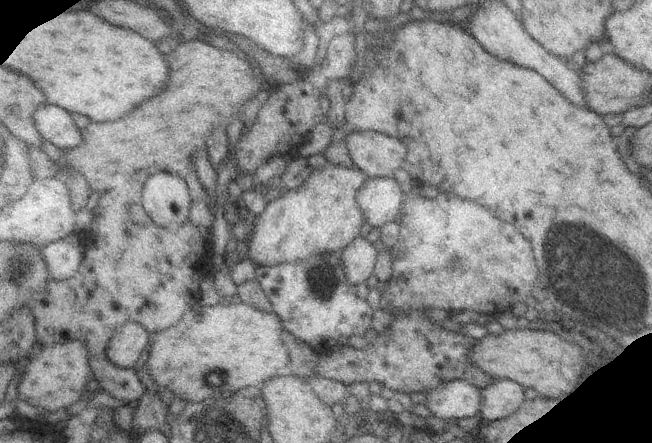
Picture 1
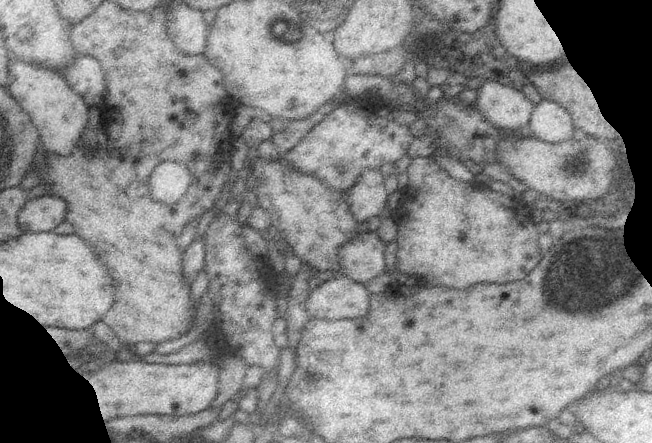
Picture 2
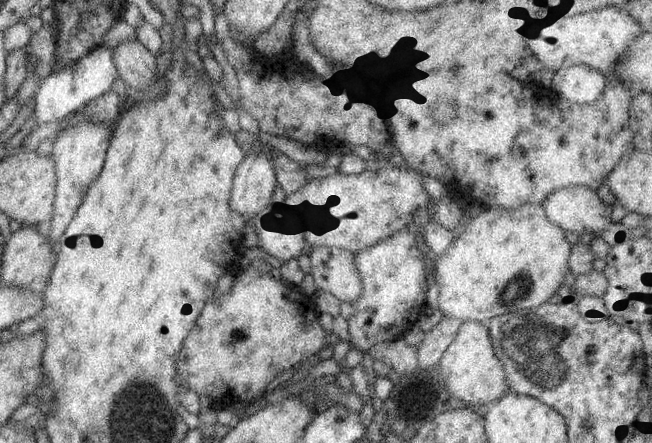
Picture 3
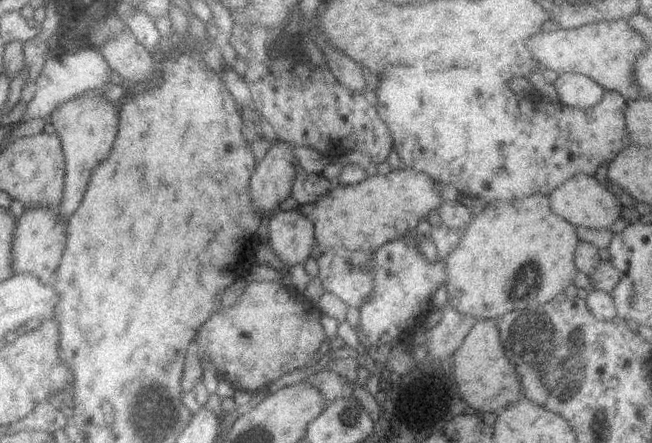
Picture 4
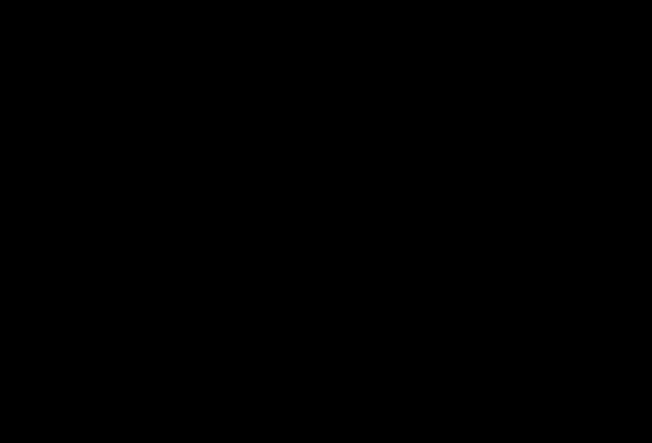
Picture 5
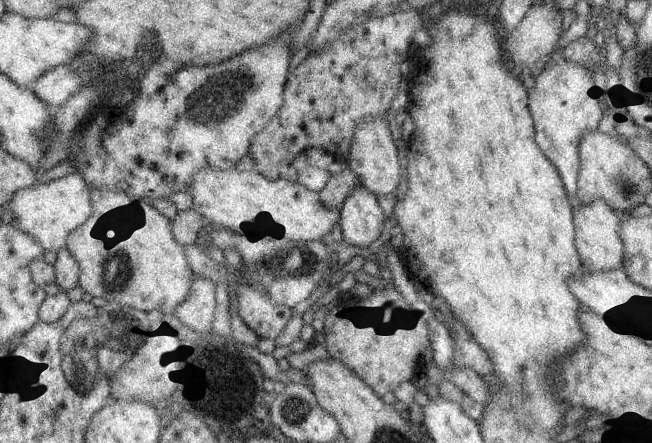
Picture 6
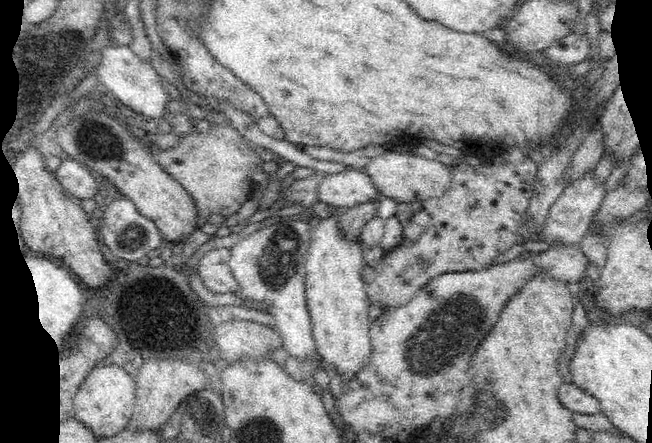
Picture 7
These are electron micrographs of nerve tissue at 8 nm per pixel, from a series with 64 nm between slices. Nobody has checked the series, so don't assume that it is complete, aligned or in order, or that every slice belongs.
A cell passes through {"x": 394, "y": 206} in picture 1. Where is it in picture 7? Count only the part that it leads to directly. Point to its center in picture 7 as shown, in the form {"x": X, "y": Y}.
{"x": 345, "y": 190}

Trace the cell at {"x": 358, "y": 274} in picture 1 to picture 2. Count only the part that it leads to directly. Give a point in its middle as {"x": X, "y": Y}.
{"x": 368, "y": 197}

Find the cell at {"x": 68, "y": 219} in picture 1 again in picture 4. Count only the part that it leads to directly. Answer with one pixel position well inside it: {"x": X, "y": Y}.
{"x": 604, "y": 52}

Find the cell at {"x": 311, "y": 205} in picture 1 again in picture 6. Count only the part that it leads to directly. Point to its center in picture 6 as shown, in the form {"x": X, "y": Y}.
{"x": 242, "y": 201}

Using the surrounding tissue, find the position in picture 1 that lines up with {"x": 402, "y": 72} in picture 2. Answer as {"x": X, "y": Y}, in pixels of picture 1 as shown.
{"x": 338, "y": 386}

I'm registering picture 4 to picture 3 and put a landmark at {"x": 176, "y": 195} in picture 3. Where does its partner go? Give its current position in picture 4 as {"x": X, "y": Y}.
{"x": 188, "y": 194}

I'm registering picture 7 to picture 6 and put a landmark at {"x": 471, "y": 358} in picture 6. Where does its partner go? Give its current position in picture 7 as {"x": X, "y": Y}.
{"x": 199, "y": 68}

